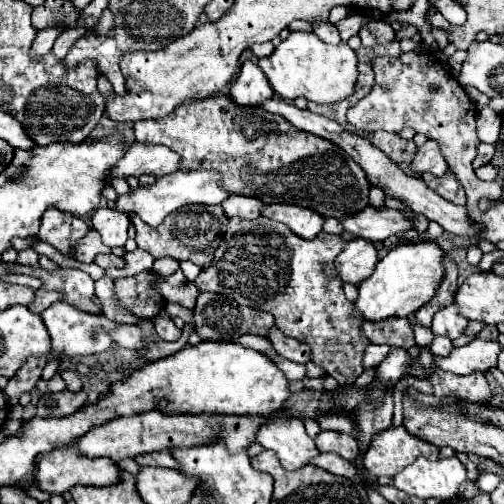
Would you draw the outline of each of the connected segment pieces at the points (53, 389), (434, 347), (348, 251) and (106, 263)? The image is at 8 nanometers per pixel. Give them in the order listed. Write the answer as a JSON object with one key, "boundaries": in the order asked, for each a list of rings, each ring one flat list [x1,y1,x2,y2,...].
{"boundaries":[[[56,373,52,379,48,379,48,381,44,381,44,379,40,379,38,381,38,385,36,385,42,393,58,393,58,391,62,391,62,389,66,389,66,385,64,385,64,381,62,381,62,377,60,377,60,373]],[[434,337,432,339,432,345,430,345,430,351,434,355,446,357,446,353,450,353,450,347,452,347,452,341,448,337]],[[360,237,346,243,346,249,336,259,336,269,344,283,352,283,358,287,364,279,372,275,376,263,378,255,374,243]],[[108,253,108,255,96,255,94,263,100,265,100,267,104,267,104,269,108,269,108,267,122,267,122,257,116,257,112,253]]]}

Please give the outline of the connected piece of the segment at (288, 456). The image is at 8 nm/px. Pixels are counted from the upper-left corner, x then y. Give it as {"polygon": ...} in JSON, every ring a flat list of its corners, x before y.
{"polygon":[[276,419,258,431,256,441,264,449,274,451,288,471,302,469,320,455,314,439,306,435,302,421]]}

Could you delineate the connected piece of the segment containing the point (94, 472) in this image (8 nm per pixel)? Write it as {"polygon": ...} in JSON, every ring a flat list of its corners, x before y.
{"polygon":[[66,445,66,447,58,447,52,449,50,453,42,453,36,461,36,485,38,489,54,495,54,493,64,493,68,489,72,489,74,485,92,485,92,487,104,487,104,485,116,485,120,481,120,467,108,459,88,459,84,457,78,447,74,445]]}

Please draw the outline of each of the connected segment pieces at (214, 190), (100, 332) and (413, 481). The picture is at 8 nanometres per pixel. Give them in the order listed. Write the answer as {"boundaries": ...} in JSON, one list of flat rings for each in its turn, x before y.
{"boundaries":[[[174,171,168,175,162,175,156,179,152,185,138,185,136,189,130,189,126,195,120,195,116,199,116,211,120,213,134,213,142,221,146,221,150,227,156,227,162,223,162,219,172,213,174,209,180,209,184,205,192,203,202,203,202,205,218,205,228,197,228,193,220,187,220,177,218,173,210,171,194,171,194,173,182,173]],[[56,301,48,309,44,309,40,317,42,317,42,321,44,321,44,325,46,325,48,333,50,333,52,349,56,353,66,355,66,357,102,353,112,345,108,331,116,329,116,323,106,319,104,315,90,315,90,313,78,311,76,307,70,307,66,301]],[[418,457,418,461,394,477,394,487,420,499,448,501,458,493,464,479,466,467,458,457,438,461,424,461,424,457]]]}

